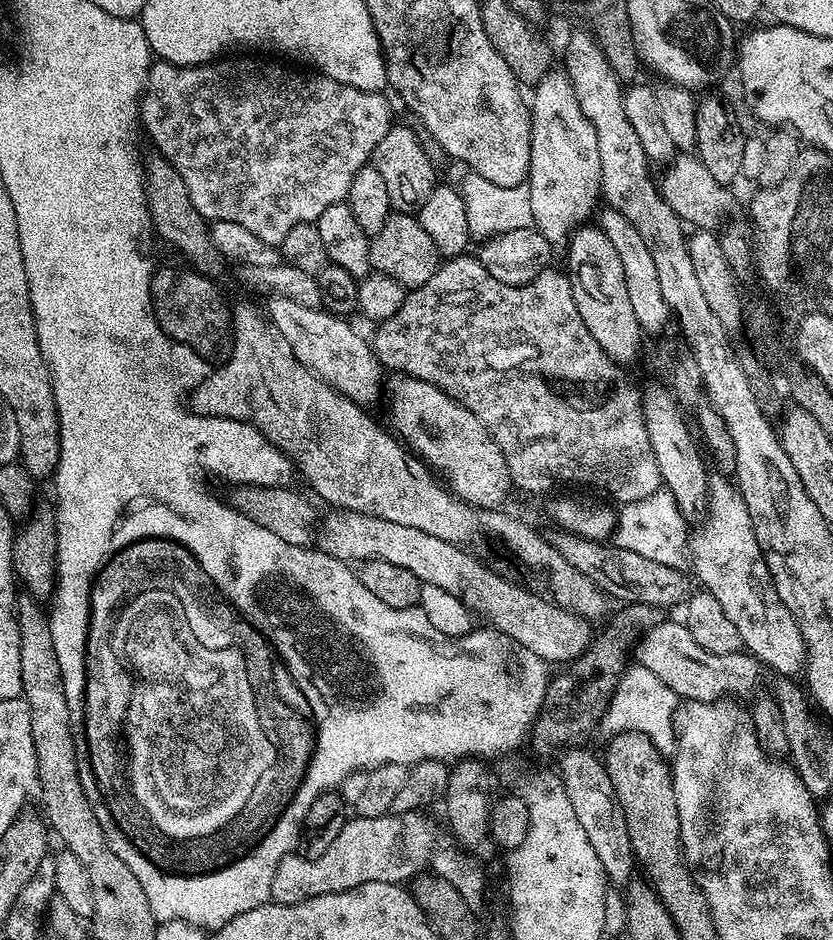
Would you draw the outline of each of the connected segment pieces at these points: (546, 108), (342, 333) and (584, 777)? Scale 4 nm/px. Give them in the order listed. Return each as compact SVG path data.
M549 70L541 80L534 86L536 92L530 96L530 115L532 117L532 145L530 146L530 166L528 167L528 178L526 187L530 194L530 210L532 211L532 223L537 232L540 232L548 239L548 243L553 246L563 245L569 239L572 233L589 218L588 215L595 213L598 208L596 199L601 199L600 191L600 159L598 158L598 134L594 134L594 126L590 126L590 118L586 118L586 114L582 114L582 110L578 104L578 98L574 96L574 86L570 82L568 74L564 70Z
M269 295L267 297L266 315L272 325L290 342L290 350L313 372L320 376L334 390L338 390L346 398L356 404L369 406L382 396L382 365L371 343L360 332L355 332L347 324L343 315L325 310L323 307L311 308L301 306L290 298Z
M569 747L559 757L560 783L564 785L566 798L570 798L570 806L574 806L574 815L582 825L586 838L590 838L590 846L594 846L594 854L598 854L598 862L602 862L607 883L624 886L634 876L634 857L630 834L626 830L626 814L622 814L622 806L614 794L614 786L610 782L610 774L606 774L603 759L584 748L586 747Z

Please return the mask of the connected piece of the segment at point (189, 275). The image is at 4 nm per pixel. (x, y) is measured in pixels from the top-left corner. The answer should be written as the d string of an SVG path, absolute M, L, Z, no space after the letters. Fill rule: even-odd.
M157 267L153 271L152 309L156 311L156 320L160 324L160 329L171 340L182 342L204 359L216 362L231 349L234 343L230 304L229 301L224 301L223 294L216 289L215 279L191 267L188 268Z

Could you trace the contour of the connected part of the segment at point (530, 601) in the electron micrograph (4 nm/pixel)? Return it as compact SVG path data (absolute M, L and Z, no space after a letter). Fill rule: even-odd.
M332 510L329 513L324 524L322 548L337 560L385 560L394 562L394 566L406 566L406 570L418 574L421 584L442 586L442 590L454 594L454 598L461 600L473 613L480 615L481 612L489 620L487 623L513 645L521 644L519 647L523 651L538 654L538 658L553 665L567 665L578 660L593 643L593 625L584 617L567 612L543 595L535 596L530 589L499 576L478 557L471 556L467 547L442 542L442 538L434 538L434 534L426 534L423 530L414 530L414 526L386 522L386 518L374 518L370 514L347 510Z

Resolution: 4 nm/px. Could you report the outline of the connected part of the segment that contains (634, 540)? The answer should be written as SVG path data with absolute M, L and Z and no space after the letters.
M658 490L650 494L650 498L642 498L619 509L614 544L618 548L634 550L634 554L642 554L642 558L650 558L650 562L662 562L662 566L684 568L686 553L690 548L690 526L678 510L674 494L667 490Z

